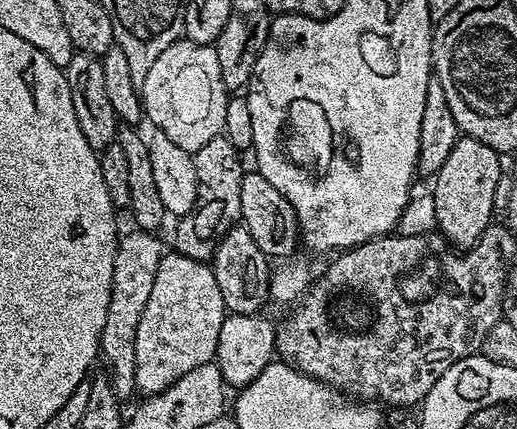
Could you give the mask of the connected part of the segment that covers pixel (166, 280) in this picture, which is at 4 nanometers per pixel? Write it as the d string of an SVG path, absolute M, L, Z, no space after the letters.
M178 252L164 253L149 304L141 312L135 341L135 389L143 396L159 394L169 388L185 372L201 368L212 361L221 336L221 324L229 317L221 288L217 288L214 269L208 263L198 262Z

